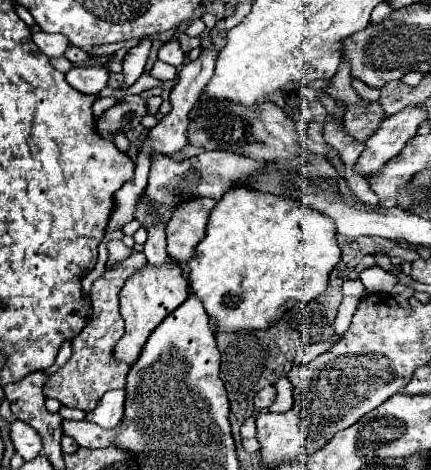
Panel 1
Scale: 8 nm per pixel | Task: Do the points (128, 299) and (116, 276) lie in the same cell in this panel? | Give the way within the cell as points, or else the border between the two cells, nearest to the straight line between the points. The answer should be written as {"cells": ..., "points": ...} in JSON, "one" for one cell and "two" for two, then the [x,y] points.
{"cells":"two","points":[[124,327],[124,321],[119,309],[119,293],[123,285],[129,280],[129,277],[132,277],[133,273],[137,272],[137,269],[143,267]]}

